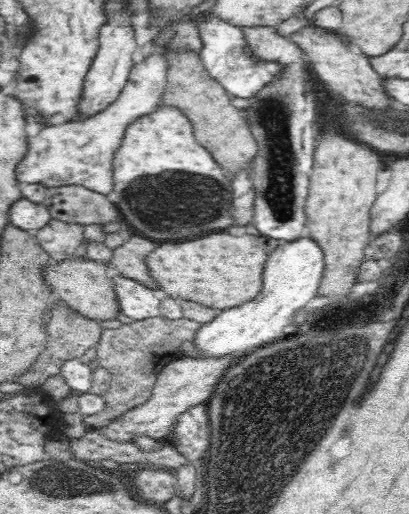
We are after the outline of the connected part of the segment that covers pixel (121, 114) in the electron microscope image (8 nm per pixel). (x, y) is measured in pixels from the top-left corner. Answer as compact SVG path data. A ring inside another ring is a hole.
M187 17L174 25L175 32L164 47L154 49L148 57L144 57L140 63L133 63L128 79L120 92L120 95L104 111L84 119L84 121L66 121L65 124L45 126L36 136L28 139L28 154L21 160L16 169L19 182L26 184L39 184L44 188L61 186L82 186L98 194L110 194L113 189L113 159L115 151L122 145L125 129L130 123L150 113L154 113L158 107L163 106L162 97L166 90L166 75L168 75L168 51L199 51L201 43L197 37L197 29L193 27L193 21Z

